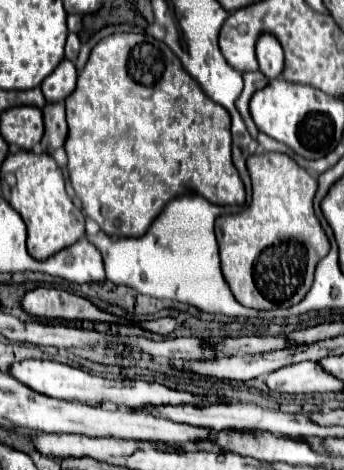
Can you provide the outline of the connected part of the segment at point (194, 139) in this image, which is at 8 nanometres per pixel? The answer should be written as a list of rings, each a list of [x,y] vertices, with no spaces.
[[[111,34],[111,36],[103,38],[91,50],[85,68],[79,72],[77,88],[73,94],[67,96],[65,110],[67,110],[67,124],[69,124],[69,132],[67,132],[67,140],[65,140],[69,180],[71,180],[71,186],[75,190],[75,196],[83,204],[85,216],[95,220],[105,234],[109,234],[109,236],[143,236],[147,232],[149,224],[163,210],[163,206],[171,198],[183,196],[183,194],[199,194],[199,196],[203,196],[209,202],[219,204],[219,206],[245,202],[243,182],[241,182],[241,178],[239,178],[239,174],[231,162],[231,132],[229,132],[231,118],[229,118],[227,110],[223,106],[215,104],[211,98],[207,98],[205,92],[201,90],[201,86],[183,70],[179,58],[171,52],[171,48],[167,48],[167,44],[155,40],[153,36],[147,36],[147,34]]]

